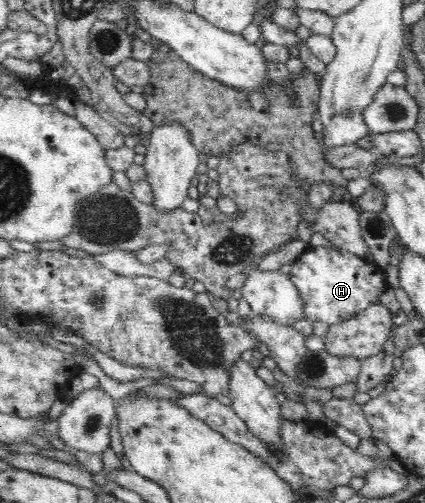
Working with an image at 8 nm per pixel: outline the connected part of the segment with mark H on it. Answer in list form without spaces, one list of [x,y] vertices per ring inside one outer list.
[[[322,245],[306,247],[306,250],[292,264],[292,269],[290,270],[292,281],[296,284],[304,300],[307,320],[312,323],[319,321],[329,326],[352,318],[359,311],[379,304],[380,296],[384,294],[389,286],[386,276],[382,275],[382,273],[383,271],[378,269],[376,264],[368,262],[360,255],[351,254],[346,250],[338,250],[336,246],[324,247]]]

